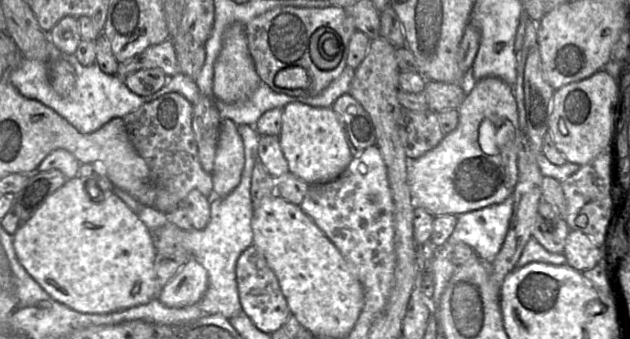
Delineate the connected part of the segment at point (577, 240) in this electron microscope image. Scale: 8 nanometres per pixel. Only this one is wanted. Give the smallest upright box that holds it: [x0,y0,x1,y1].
[563,230,607,272]

